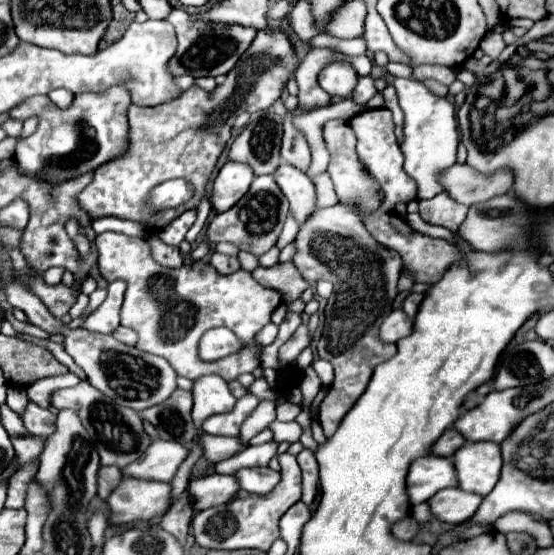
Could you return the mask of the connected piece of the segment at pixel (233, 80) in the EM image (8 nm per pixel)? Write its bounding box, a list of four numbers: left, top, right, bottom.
[77,31,299,231]

